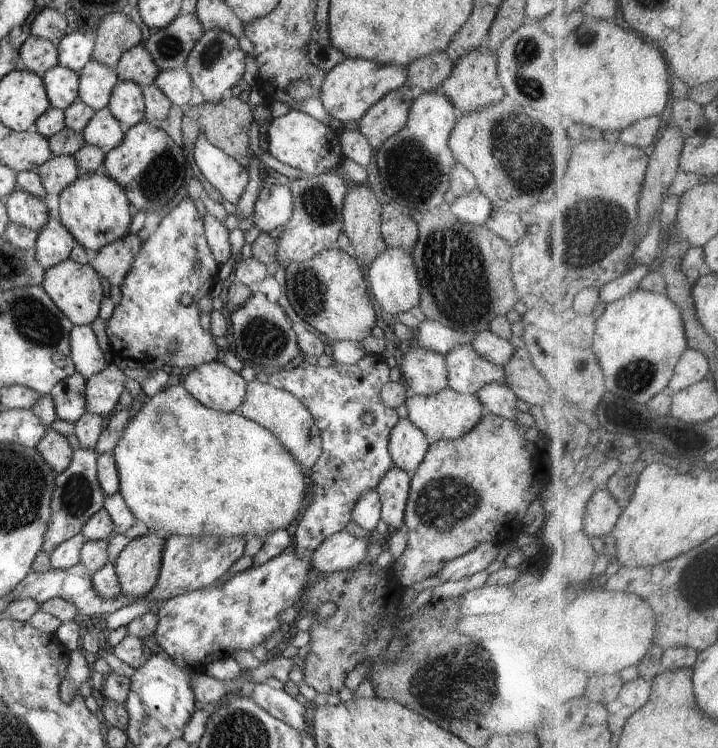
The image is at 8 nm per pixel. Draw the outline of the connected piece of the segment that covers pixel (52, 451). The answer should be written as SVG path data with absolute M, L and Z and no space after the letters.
M48 428L44 438L36 444L35 448L56 475L70 466L74 450L66 437L56 430Z

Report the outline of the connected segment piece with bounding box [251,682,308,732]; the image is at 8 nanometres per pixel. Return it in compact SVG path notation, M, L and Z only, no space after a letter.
M265 682L256 683L251 696L260 708L270 712L274 718L300 732L307 732L307 720L304 717L306 708L296 700L296 697L290 696L283 689L274 689Z

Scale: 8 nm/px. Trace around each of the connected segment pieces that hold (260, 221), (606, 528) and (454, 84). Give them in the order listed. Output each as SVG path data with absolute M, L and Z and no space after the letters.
M266 184L260 188L252 213L254 226L261 233L284 226L293 214L293 194L290 187L281 184Z
M601 488L588 504L584 531L598 543L607 534L613 534L624 513L625 508L612 490Z
M485 46L466 52L453 63L452 74L442 82L440 91L446 94L450 98L450 102L463 114L488 108L492 104L498 104L507 99L497 73L497 54L492 54Z

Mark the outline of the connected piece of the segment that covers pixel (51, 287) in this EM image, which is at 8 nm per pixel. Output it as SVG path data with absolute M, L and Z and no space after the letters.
M66 259L48 268L41 282L42 288L50 300L62 311L73 325L90 325L99 316L100 302L104 297L101 276L88 264L78 264L73 259Z

